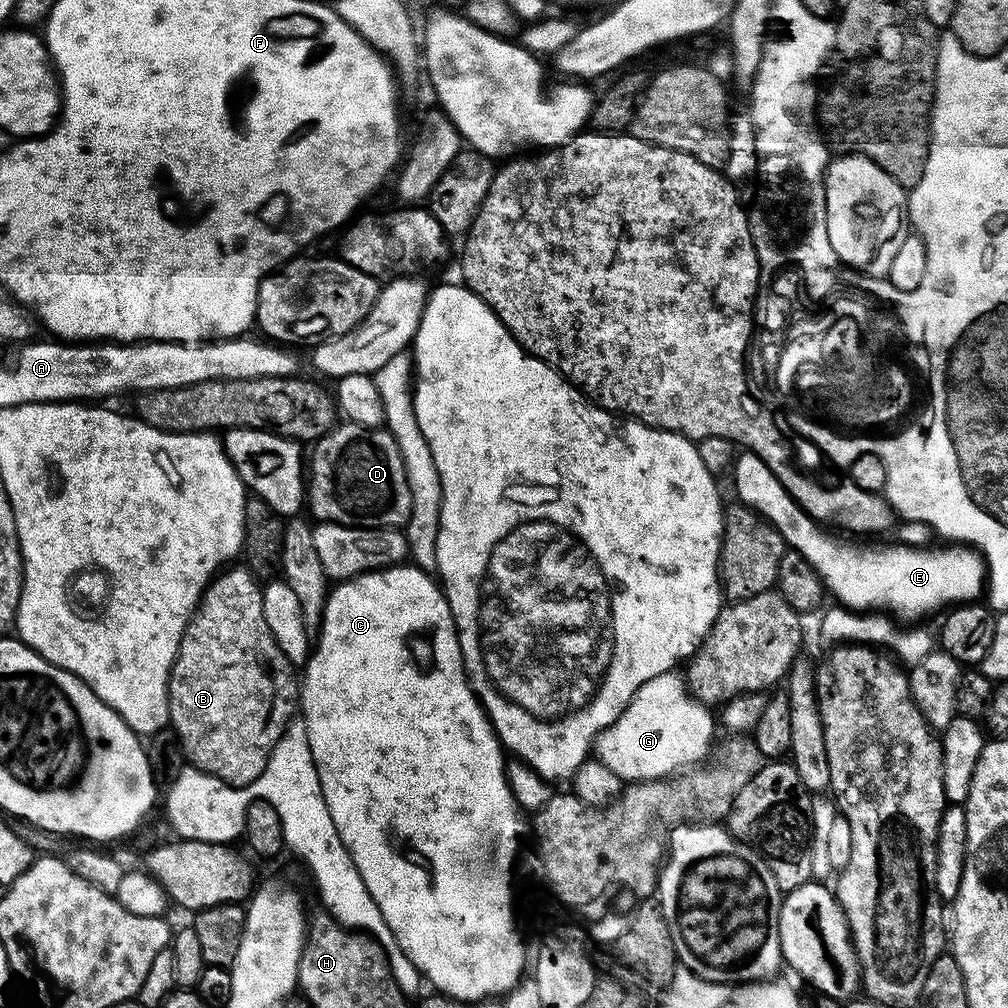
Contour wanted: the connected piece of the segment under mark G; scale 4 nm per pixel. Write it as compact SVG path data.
M669 670L650 678L650 682L638 686L626 710L622 710L620 717L609 728L601 730L596 737L595 759L608 766L621 782L647 782L675 778L703 765L709 759L714 748L712 735L716 732L716 724L708 713L711 712L709 705L701 704L689 693L685 677L681 673L679 676L678 673L679 671Z

